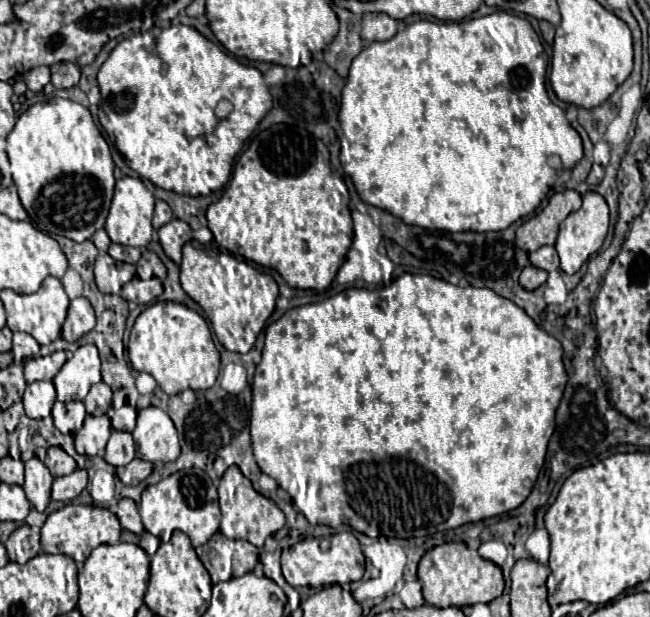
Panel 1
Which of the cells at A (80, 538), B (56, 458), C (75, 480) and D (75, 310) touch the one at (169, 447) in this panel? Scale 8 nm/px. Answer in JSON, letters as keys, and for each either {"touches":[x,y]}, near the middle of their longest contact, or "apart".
{"A":"apart","B":"apart","C":"apart","D":"apart"}

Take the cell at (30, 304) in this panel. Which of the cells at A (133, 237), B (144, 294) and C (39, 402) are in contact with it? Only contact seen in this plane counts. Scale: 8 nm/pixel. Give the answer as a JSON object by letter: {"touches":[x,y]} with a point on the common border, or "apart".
{"A":"apart","B":"apart","C":"apart"}

